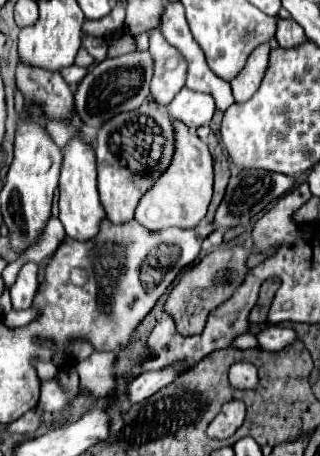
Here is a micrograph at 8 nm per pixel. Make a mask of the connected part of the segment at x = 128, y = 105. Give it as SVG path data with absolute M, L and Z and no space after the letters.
M135 50L125 56L105 58L103 62L99 62L75 88L75 110L83 126L99 130L113 116L139 108L149 96L153 66L155 62L153 56L149 56L149 50Z

